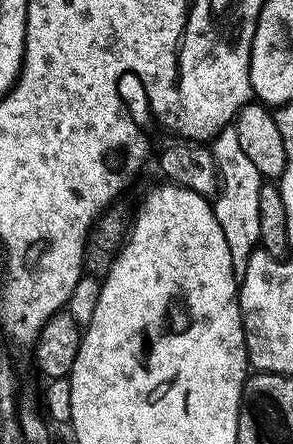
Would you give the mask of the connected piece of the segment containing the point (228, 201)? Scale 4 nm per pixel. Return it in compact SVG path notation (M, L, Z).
M233 125L223 128L218 133L212 140L210 151L214 155L220 180L213 201L213 211L217 215L219 229L224 232L228 260L233 263L236 278L241 279L245 268L248 267L249 255L258 246L260 239L259 195L263 178L257 167L250 161L249 155L242 150Z

